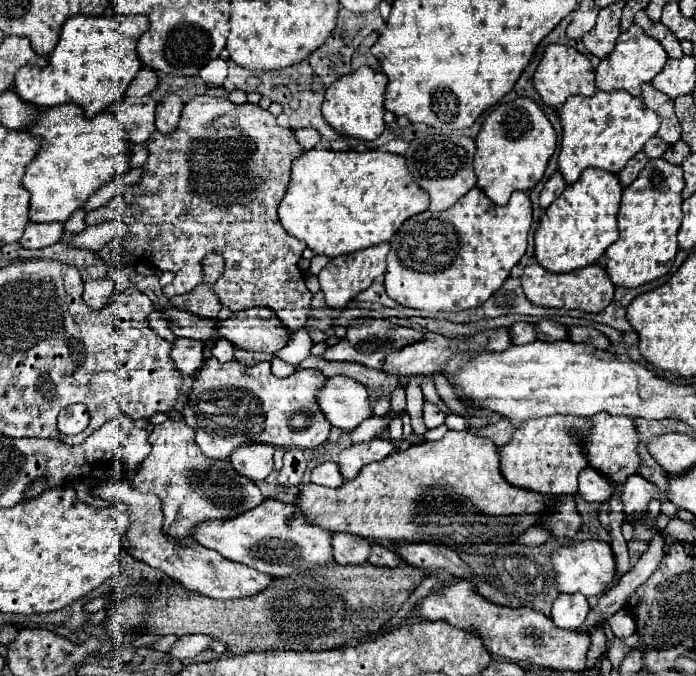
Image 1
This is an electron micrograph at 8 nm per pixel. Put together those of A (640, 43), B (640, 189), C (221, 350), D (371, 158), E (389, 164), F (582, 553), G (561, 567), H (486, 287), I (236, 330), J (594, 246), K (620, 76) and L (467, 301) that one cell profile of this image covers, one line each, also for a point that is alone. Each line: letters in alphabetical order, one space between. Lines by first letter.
A K
B
C
D E
F G
H L
I
J

